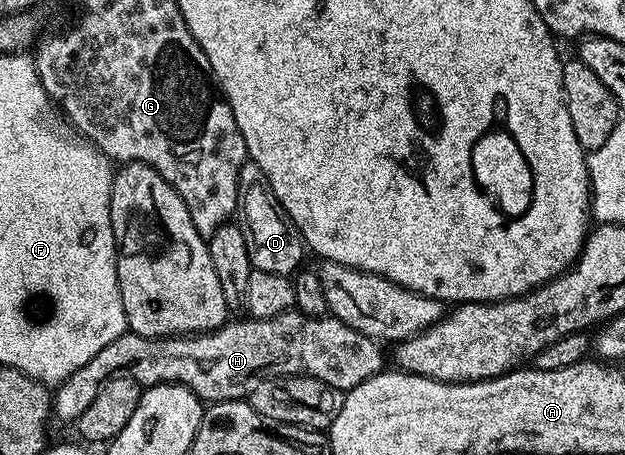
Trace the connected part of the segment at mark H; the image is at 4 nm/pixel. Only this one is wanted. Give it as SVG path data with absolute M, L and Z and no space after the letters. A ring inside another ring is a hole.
M291 310L284 314L276 314L276 318L260 318L252 320L231 319L212 332L197 334L183 334L180 336L141 336L127 330L116 342L108 342L96 358L90 359L88 366L80 366L76 374L72 374L63 384L57 385L52 396L52 412L62 420L77 422L80 414L88 410L96 394L100 394L100 386L116 375L125 373L136 383L149 386L152 384L183 384L188 386L198 399L203 402L217 402L219 400L240 400L249 397L250 392L261 382L271 380L277 376L315 376L333 388L349 390L360 386L368 378L383 371L382 352L379 341L370 336L360 334L360 330L352 330L344 322L329 314L324 316L305 316L303 312Z

